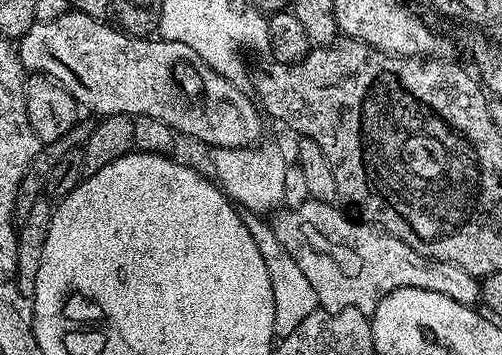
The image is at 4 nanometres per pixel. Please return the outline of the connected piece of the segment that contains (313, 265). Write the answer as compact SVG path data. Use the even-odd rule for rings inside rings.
M308 202L302 207L284 206L270 216L269 225L285 245L285 249L301 265L301 273L309 277L313 289L319 298L319 307L324 311L360 311L365 316L372 316L377 305L393 289L412 287L413 289L429 289L441 293L445 297L453 297L453 301L475 305L481 299L481 283L476 276L470 275L452 263L437 261L417 253L405 241L384 233L380 228L362 221L356 221L350 214L342 215L338 206L329 203Z

